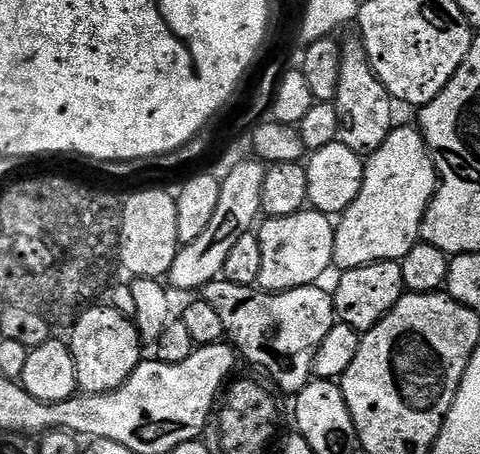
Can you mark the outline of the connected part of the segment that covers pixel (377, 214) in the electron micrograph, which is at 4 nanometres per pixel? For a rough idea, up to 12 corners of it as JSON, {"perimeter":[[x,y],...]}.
{"perimeter":[[396,125],[335,226],[336,271],[399,262],[439,185],[422,133]]}

